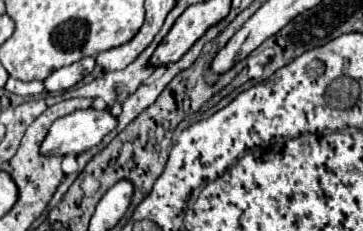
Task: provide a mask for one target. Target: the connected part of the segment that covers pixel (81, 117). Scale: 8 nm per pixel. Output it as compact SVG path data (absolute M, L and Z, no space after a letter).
M76 110L58 118L44 142L40 144L42 156L82 154L102 142L102 138L116 128L116 118L108 110Z

